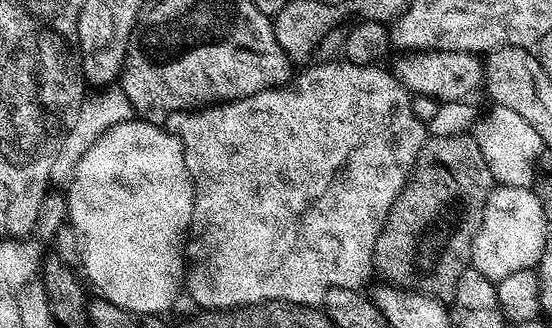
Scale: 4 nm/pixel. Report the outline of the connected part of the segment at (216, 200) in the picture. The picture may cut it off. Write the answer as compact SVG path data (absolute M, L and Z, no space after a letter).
M322 60L305 74L305 78L301 78L297 82L297 86L280 86L280 87L264 87L253 91L251 94L240 95L228 100L222 100L216 104L206 105L204 108L194 108L192 110L177 110L171 113L165 119L163 126L169 133L177 136L181 142L181 147L184 149L184 162L187 164L187 170L190 182L193 183L193 206L192 217L195 219L193 224L193 236L189 242L189 259L191 259L191 269L183 276L184 285L193 285L194 293L191 297L192 304L205 312L228 312L235 306L246 306L247 304L255 304L256 302L276 302L278 300L283 302L294 302L295 304L303 304L304 306L320 307L325 301L325 293L333 286L342 286L343 288L351 288L356 290L364 287L364 282L372 271L372 264L375 258L375 251L377 242L381 238L381 234L385 228L385 222L389 218L390 209L394 206L395 200L401 194L402 188L409 175L412 173L414 163L417 161L418 154L425 146L429 138L429 132L426 123L419 120L415 114L412 95L404 85L388 70L380 70L377 64L357 65L348 60Z

